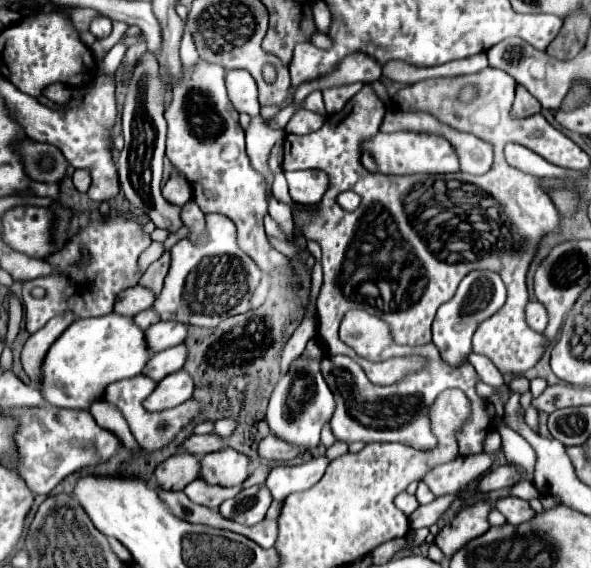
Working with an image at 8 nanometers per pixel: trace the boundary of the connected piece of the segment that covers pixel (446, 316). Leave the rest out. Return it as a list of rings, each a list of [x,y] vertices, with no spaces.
[[[471,271],[461,283],[457,293],[451,301],[443,303],[435,315],[433,321],[433,343],[441,351],[441,357],[449,365],[459,365],[467,361],[467,355],[471,353],[471,337],[475,329],[489,319],[493,313],[497,313],[505,303],[505,285],[501,277],[495,271]]]

